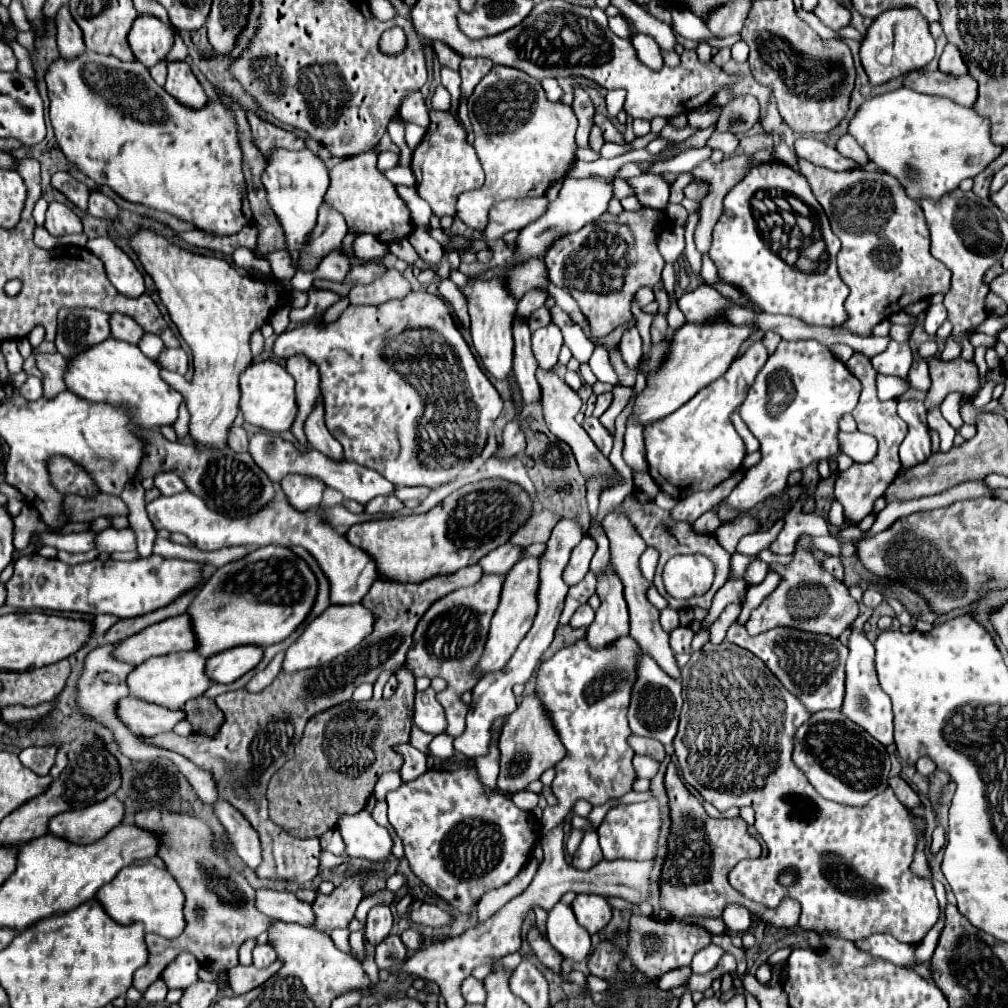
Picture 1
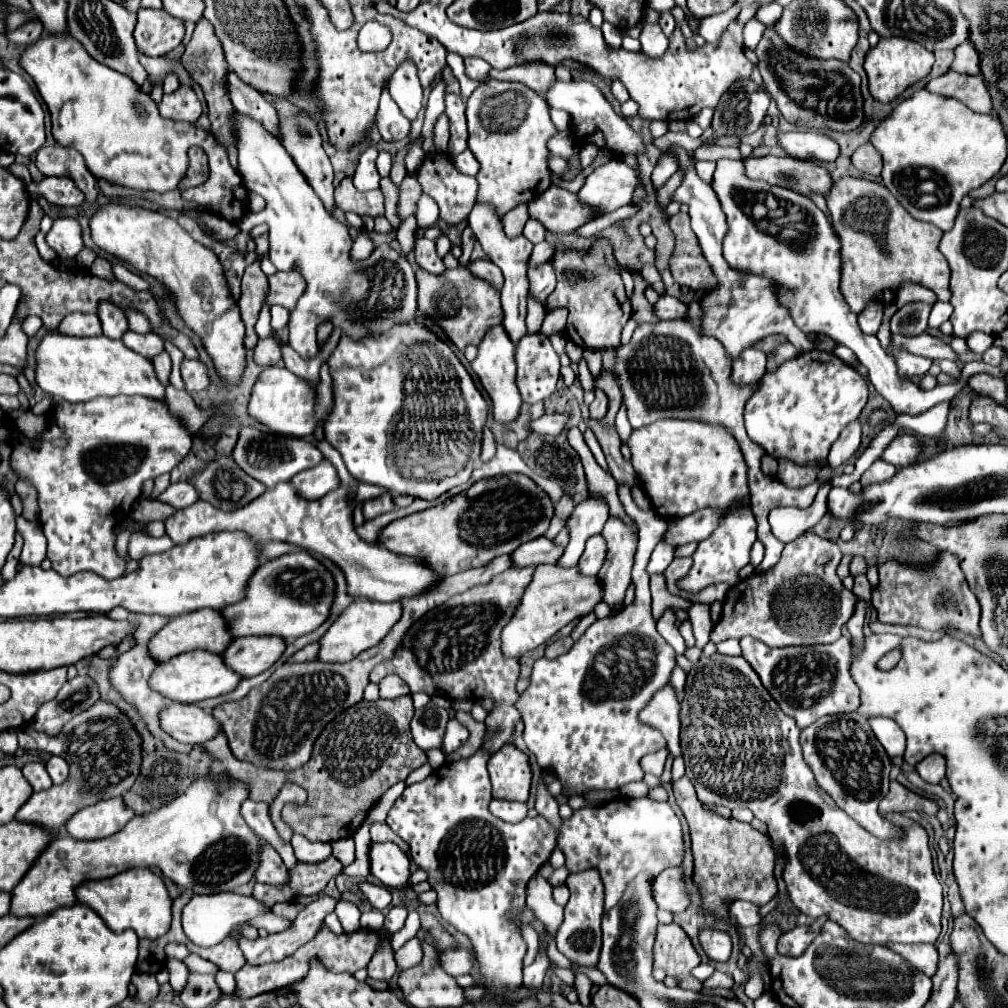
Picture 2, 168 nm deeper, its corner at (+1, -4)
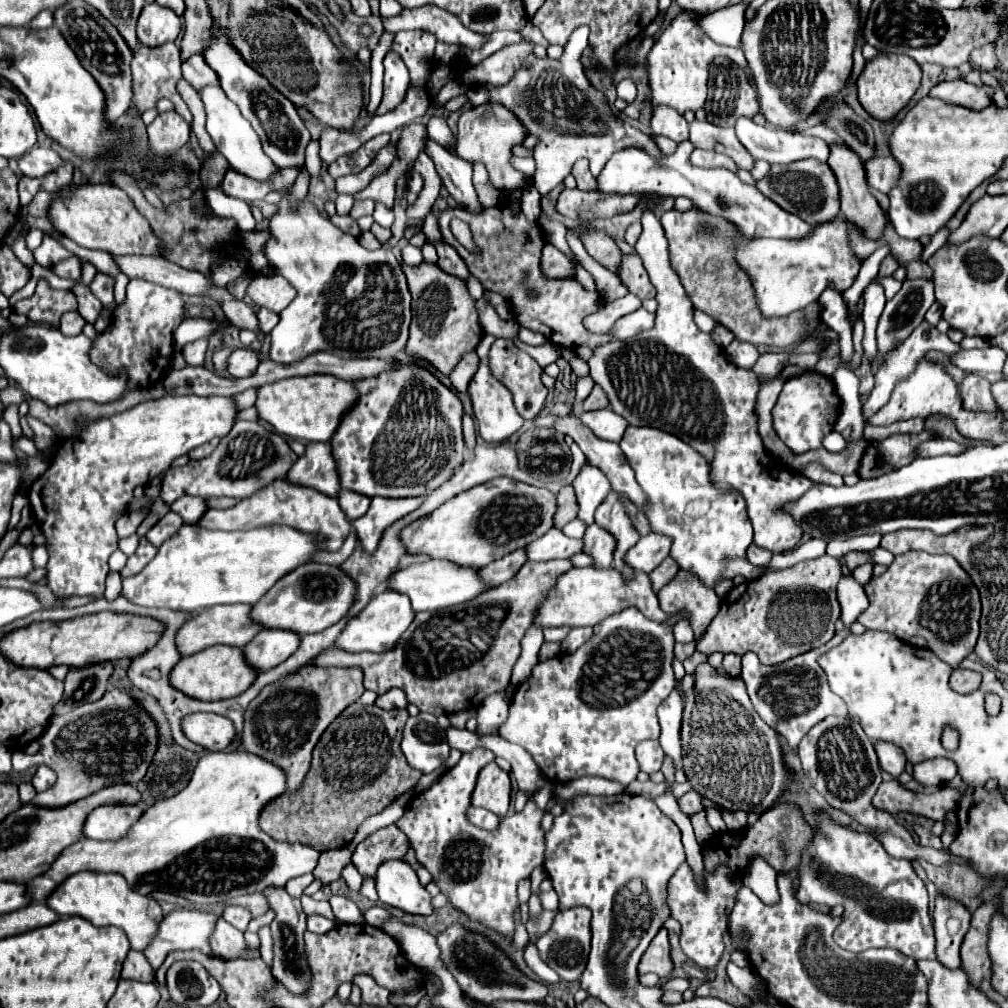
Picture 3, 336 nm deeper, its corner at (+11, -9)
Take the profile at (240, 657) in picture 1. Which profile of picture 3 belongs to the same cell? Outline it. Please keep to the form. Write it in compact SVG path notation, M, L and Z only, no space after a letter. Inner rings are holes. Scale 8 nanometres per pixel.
M262 630L244 648L244 660L256 672L266 672L284 662L298 648L298 634L286 630Z

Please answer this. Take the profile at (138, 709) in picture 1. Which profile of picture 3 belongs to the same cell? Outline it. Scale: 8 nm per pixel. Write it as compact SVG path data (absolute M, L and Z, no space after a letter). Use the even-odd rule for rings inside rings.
M196 712L182 718L182 732L194 744L200 744L206 750L224 750L236 738L234 724L218 714Z

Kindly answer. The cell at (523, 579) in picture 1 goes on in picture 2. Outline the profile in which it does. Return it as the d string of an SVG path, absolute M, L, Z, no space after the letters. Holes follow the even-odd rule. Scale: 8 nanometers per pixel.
M538 565L532 583L526 587L524 597L502 631L502 651L506 657L524 655L542 643L548 643L572 619L586 617L602 601L604 589L598 577L582 575L578 567L566 569L560 565Z

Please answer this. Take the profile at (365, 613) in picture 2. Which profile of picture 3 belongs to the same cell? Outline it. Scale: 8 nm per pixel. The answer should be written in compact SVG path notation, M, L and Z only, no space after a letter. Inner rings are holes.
M392 590L378 592L370 598L370 602L366 604L366 608L362 612L358 612L354 618L350 618L346 622L344 630L336 638L336 648L344 650L344 652L388 650L394 646L394 642L398 642L398 634L402 634L402 630L406 630L406 626L410 626L412 620L414 620L414 610L410 608L410 600L406 600L404 594L392 592Z

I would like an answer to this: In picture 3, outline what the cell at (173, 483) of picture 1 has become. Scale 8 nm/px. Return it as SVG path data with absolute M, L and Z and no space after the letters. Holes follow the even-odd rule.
M182 496L182 498L178 498L176 502L170 504L170 510L176 512L176 514L180 514L182 520L184 520L184 524L194 524L206 512L206 504L204 504L204 498Z

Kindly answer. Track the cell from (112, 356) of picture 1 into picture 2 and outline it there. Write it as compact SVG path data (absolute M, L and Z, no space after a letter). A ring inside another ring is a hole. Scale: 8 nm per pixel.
M48 331L36 349L36 385L56 401L90 401L92 397L146 395L164 399L164 385L158 381L150 359L128 349L122 341L100 337L68 337Z

